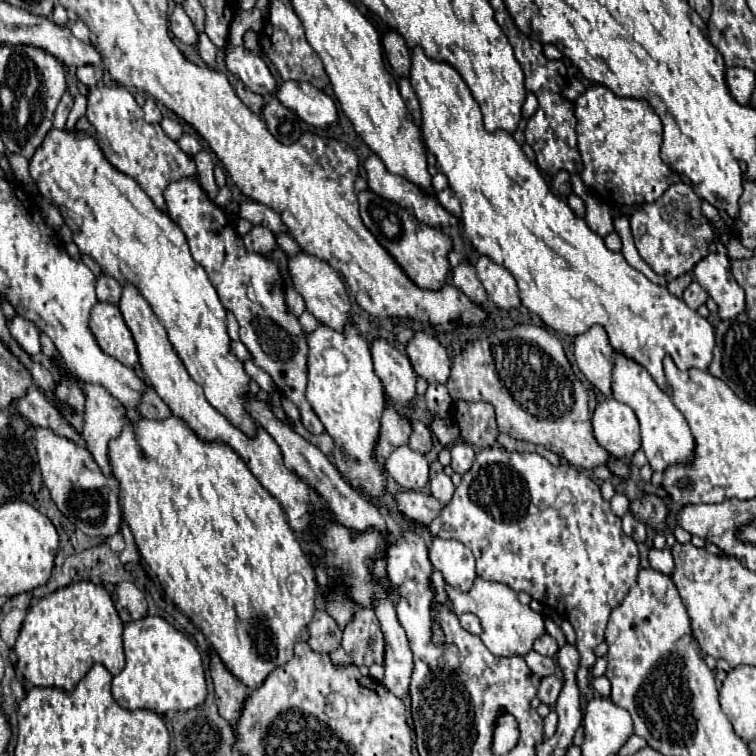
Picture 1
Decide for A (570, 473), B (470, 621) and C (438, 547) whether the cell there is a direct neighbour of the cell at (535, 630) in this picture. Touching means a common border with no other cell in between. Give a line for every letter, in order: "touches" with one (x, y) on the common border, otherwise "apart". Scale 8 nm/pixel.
A: touches (498, 582)
B: touches (477, 618)
C: touches (461, 590)

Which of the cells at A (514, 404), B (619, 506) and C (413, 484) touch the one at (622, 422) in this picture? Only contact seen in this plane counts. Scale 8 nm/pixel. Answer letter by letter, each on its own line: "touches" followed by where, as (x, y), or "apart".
A: touches (600, 444)
B: apart
C: apart

